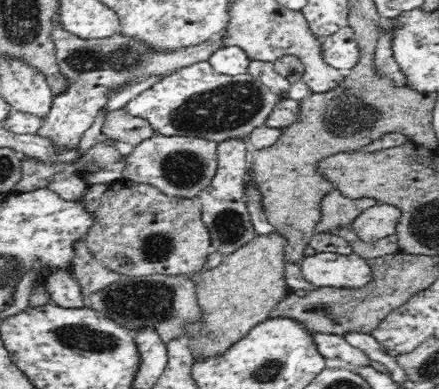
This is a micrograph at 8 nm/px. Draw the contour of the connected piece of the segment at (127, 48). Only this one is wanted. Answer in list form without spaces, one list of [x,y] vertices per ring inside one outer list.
[[[55,18],[52,39],[56,45],[56,58],[59,71],[67,82],[66,90],[53,95],[44,125],[36,135],[49,138],[55,144],[57,154],[69,148],[77,148],[81,136],[95,121],[97,112],[107,103],[109,97],[121,86],[131,86],[145,81],[152,75],[169,75],[194,63],[207,62],[210,55],[222,47],[220,36],[199,45],[160,51],[146,43],[127,37],[118,32],[103,40],[82,40],[75,34],[63,29]]]

